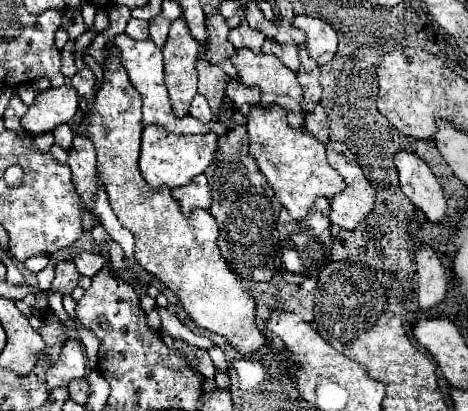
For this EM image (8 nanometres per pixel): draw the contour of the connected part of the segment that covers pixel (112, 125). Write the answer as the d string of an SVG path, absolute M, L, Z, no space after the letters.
M107 42L109 58L105 58L104 80L96 92L93 110L85 114L85 118L73 126L73 134L81 134L91 138L97 150L97 172L101 174L101 182L105 186L109 204L119 218L119 222L133 234L135 238L135 260L153 276L157 276L181 302L185 312L205 330L221 334L227 338L231 346L235 346L241 354L251 356L263 344L265 336L255 326L255 300L243 290L243 282L237 278L235 272L227 266L223 256L217 248L217 222L207 210L193 210L189 218L181 214L181 206L177 200L171 198L169 188L153 190L143 176L139 174L139 146L141 146L141 98L137 90L131 86L127 73L120 64L119 54L113 50L113 42Z

